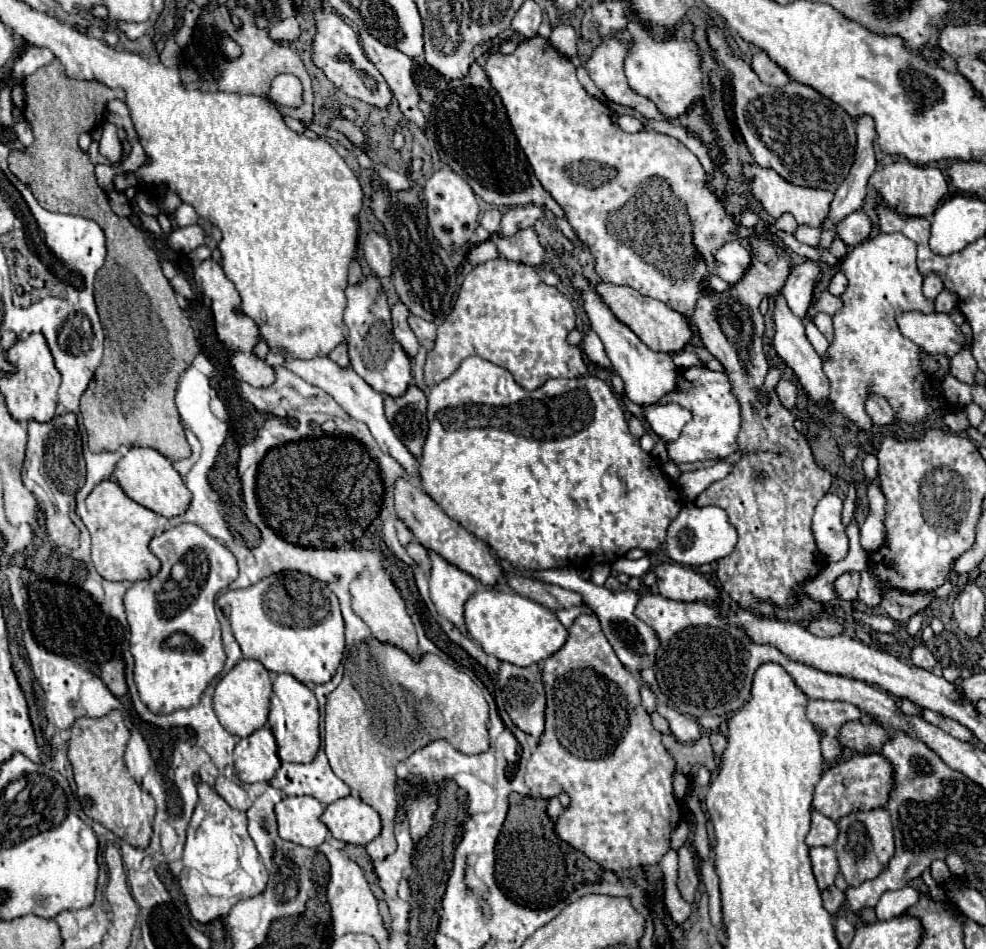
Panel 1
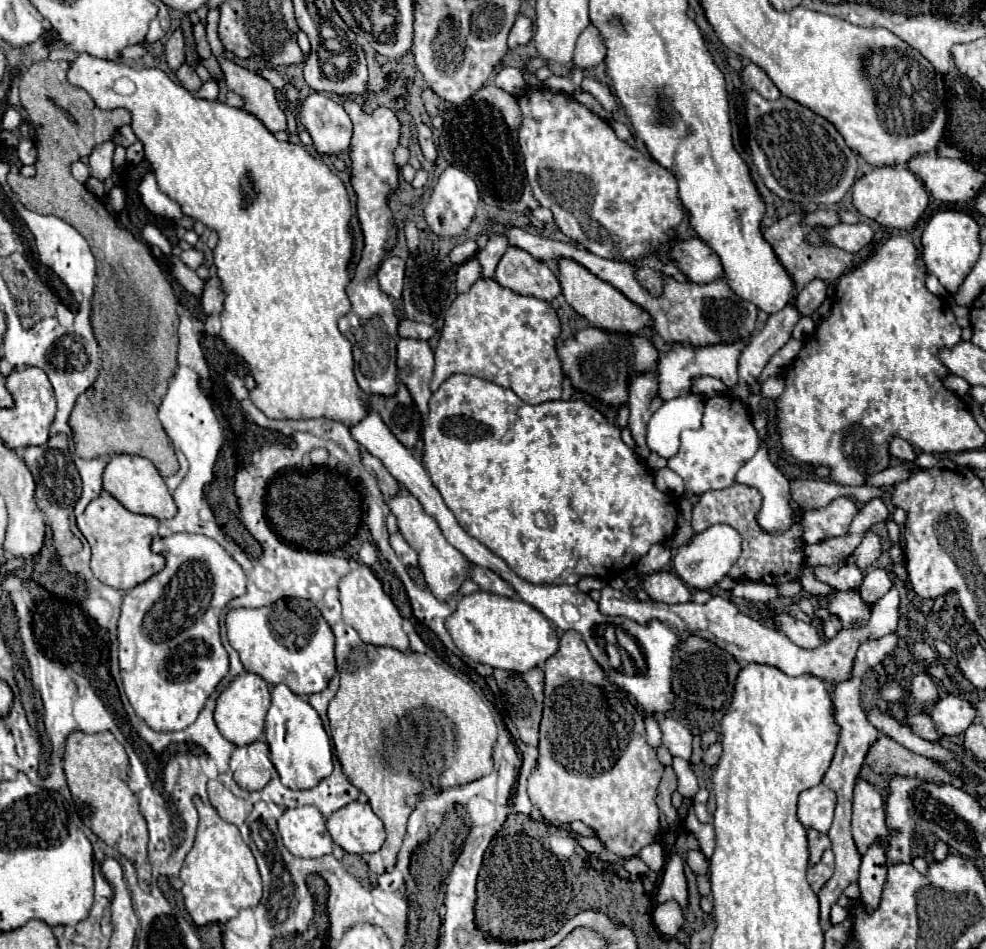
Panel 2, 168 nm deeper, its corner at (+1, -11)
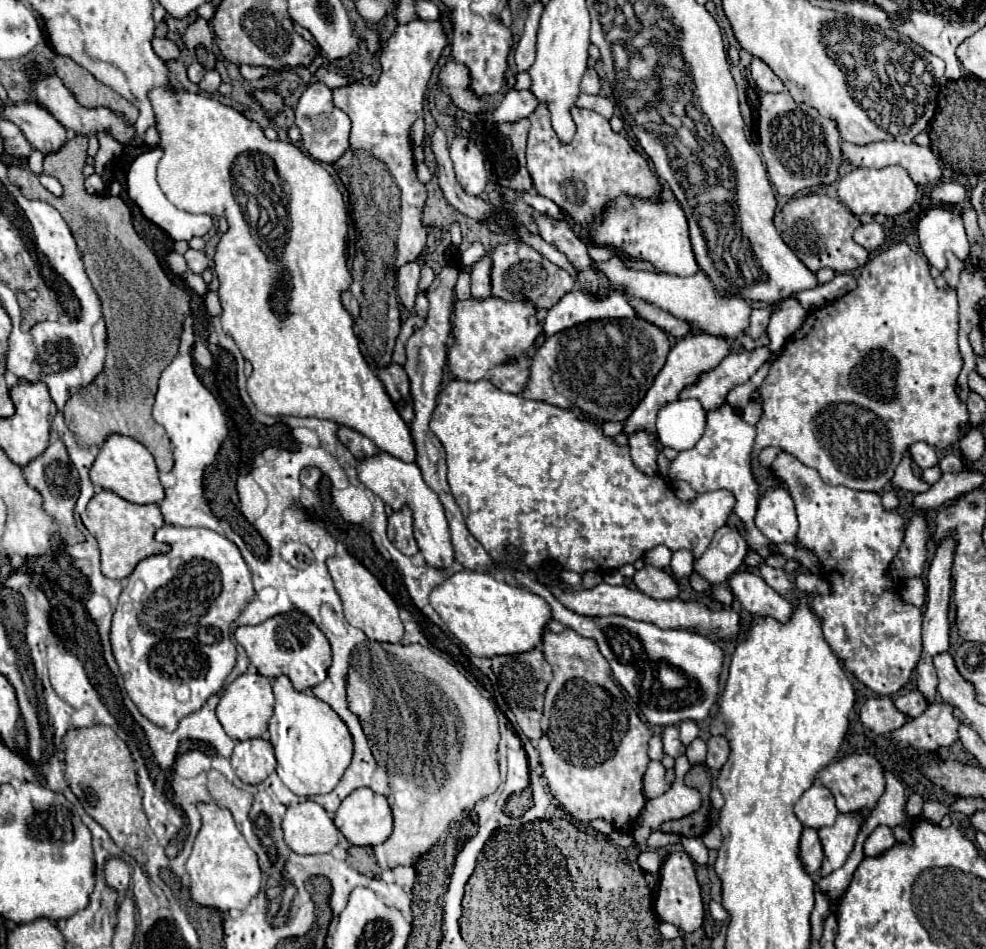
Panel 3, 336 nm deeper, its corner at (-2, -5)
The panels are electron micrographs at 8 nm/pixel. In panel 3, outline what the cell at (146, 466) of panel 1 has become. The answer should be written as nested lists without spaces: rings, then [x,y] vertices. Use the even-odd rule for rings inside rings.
[[[113,433],[105,439],[105,443],[99,447],[99,453],[97,453],[95,463],[89,471],[89,477],[91,477],[91,483],[95,487],[113,491],[119,497],[123,497],[131,503],[137,503],[137,505],[161,503],[165,499],[165,491],[159,483],[157,465],[155,465],[153,455],[139,441],[135,441],[131,437],[125,437],[125,435]]]

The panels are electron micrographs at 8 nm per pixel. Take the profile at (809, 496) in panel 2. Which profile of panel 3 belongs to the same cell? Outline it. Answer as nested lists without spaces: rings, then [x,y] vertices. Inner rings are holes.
[[[907,453],[903,457],[903,461],[899,463],[899,469],[897,469],[891,485],[895,489],[907,489],[907,491],[913,491],[913,493],[923,493],[923,491],[929,489],[927,483],[923,483],[921,479],[917,479],[913,475],[913,469],[911,469],[911,453]]]

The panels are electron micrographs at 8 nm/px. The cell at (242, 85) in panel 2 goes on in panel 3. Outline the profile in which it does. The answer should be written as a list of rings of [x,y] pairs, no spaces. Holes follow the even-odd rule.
[[[259,91],[259,93],[255,93],[253,97],[261,103],[261,107],[267,111],[269,117],[271,117],[273,113],[277,113],[277,111],[283,109],[283,99],[281,99],[281,95],[275,93],[275,91]]]

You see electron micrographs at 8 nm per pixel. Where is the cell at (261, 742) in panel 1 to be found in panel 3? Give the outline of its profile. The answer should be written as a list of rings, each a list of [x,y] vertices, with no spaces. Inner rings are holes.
[[[247,739],[235,745],[231,755],[231,765],[235,775],[245,785],[259,785],[275,771],[275,755],[273,747],[265,739]]]

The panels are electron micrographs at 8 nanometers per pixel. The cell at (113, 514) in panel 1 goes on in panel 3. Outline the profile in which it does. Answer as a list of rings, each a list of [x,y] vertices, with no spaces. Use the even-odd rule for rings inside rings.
[[[103,489],[95,493],[91,505],[87,505],[81,514],[81,520],[88,531],[91,531],[91,535],[97,539],[101,549],[101,571],[111,579],[129,577],[129,573],[141,559],[169,551],[169,545],[155,541],[155,531],[163,525],[163,515],[159,511],[159,505],[155,503],[135,505],[121,499],[113,491]]]

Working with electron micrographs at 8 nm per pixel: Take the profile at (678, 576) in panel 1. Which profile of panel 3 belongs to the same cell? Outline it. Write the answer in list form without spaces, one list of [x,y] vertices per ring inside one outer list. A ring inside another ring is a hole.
[[[645,565],[643,569],[635,571],[633,583],[641,593],[645,593],[651,599],[675,599],[679,593],[675,577],[653,565]]]

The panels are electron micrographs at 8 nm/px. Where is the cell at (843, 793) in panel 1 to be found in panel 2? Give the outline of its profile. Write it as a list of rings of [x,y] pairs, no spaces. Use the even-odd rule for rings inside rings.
[[[820,783],[800,793],[798,819],[804,827],[812,827],[820,833],[826,833],[832,825],[834,807],[836,807],[836,793]]]

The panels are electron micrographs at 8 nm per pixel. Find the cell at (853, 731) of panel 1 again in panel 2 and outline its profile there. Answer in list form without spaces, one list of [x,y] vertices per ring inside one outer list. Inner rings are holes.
[[[882,735],[872,743],[866,755],[866,765],[874,773],[888,773],[888,775],[914,775],[920,779],[936,781],[936,783],[952,783],[954,787],[962,787],[962,781],[950,775],[946,769],[938,767],[934,761],[916,755],[896,743],[894,739]]]

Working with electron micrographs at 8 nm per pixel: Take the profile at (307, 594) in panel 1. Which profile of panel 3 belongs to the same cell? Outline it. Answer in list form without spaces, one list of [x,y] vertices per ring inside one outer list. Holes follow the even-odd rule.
[[[293,611],[267,619],[255,627],[239,627],[235,631],[235,639],[243,645],[247,657],[263,677],[287,675],[297,691],[311,689],[327,677],[327,669],[331,665],[331,645],[319,627],[303,613]]]

